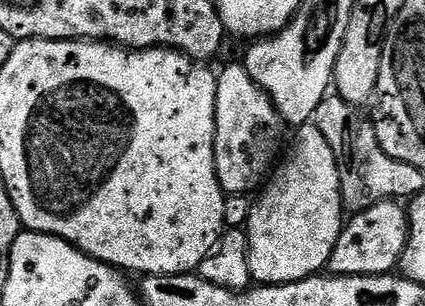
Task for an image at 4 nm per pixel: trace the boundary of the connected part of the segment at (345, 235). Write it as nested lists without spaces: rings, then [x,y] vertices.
[[[384,200],[379,202],[375,206],[371,206],[367,210],[350,215],[348,219],[344,221],[344,227],[341,229],[341,233],[338,236],[338,241],[335,242],[334,252],[329,258],[329,263],[327,265],[328,271],[334,276],[384,276],[386,274],[392,273],[394,269],[398,267],[401,263],[401,255],[403,250],[407,246],[409,241],[409,214],[408,211],[398,201],[396,200]]]

